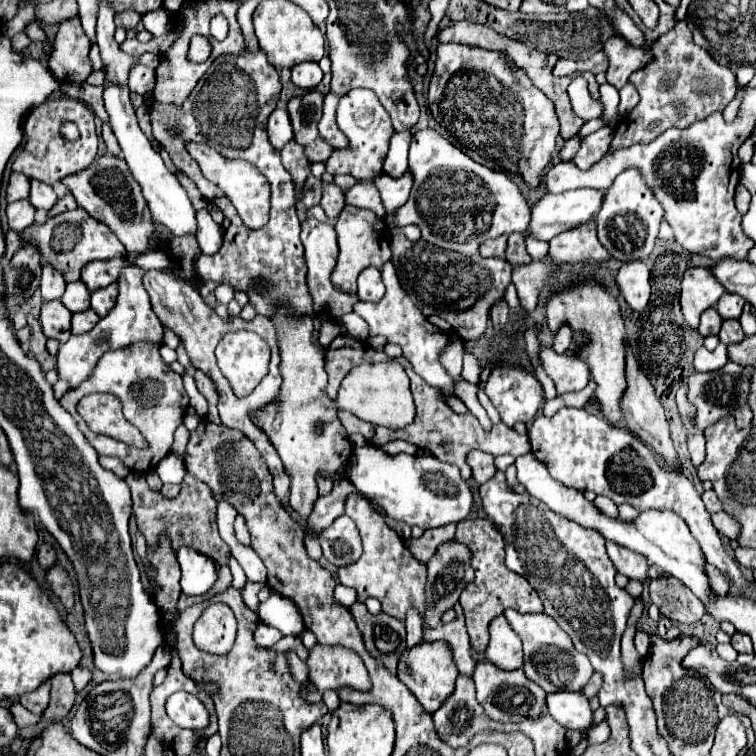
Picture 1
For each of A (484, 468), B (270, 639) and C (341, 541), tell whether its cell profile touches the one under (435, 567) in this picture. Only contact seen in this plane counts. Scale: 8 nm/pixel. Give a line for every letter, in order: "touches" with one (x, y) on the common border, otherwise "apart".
A: apart
B: apart
C: apart

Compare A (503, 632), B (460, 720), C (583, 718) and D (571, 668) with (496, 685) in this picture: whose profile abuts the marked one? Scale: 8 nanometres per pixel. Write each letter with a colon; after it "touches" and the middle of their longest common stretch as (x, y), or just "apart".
A: touches (500, 667)
B: touches (481, 704)
C: touches (545, 702)
D: touches (533, 681)

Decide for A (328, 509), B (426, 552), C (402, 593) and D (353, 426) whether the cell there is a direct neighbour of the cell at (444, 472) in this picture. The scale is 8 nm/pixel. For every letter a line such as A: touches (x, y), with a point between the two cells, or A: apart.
A: touches (353, 484)
B: touches (441, 526)
C: touches (365, 497)
D: touches (451, 463)

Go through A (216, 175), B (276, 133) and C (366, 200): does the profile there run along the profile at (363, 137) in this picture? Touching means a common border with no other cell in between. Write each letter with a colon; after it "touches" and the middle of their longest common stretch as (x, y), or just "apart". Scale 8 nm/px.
A: apart
B: apart
C: touches (365, 180)

